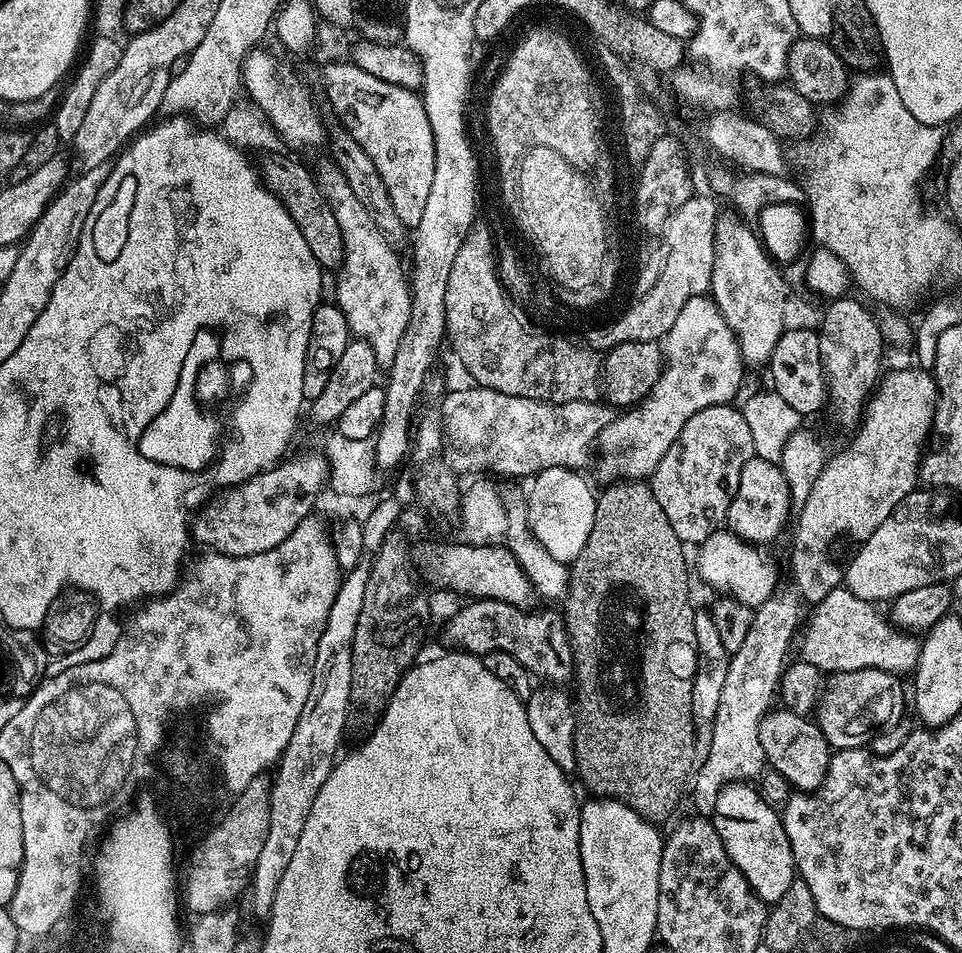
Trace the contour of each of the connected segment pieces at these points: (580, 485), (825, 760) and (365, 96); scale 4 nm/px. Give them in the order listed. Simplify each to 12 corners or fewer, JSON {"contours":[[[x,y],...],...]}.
{"contours":[[[579,471],[533,477],[526,518],[571,564],[594,524],[595,491]],[[783,706],[758,726],[764,759],[798,792],[826,778],[819,724]],[[327,61],[322,86],[405,229],[434,179],[421,95]]]}

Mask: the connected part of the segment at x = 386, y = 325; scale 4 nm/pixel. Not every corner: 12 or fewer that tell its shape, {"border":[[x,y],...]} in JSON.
{"border":[[336,163],[315,165],[344,261],[334,303],[394,362],[411,314],[406,264]]}

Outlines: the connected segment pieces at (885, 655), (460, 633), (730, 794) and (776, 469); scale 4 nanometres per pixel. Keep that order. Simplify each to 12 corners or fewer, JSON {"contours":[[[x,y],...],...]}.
{"contours":[[[847,586],[811,609],[799,655],[822,674],[911,673],[920,640]],[[472,598],[449,649],[514,654],[537,681],[571,685],[563,615]],[[748,782],[710,819],[753,894],[771,906],[798,873],[781,813]],[[779,463],[742,466],[727,531],[764,544],[779,538],[791,502]]]}

